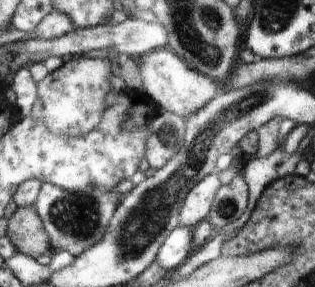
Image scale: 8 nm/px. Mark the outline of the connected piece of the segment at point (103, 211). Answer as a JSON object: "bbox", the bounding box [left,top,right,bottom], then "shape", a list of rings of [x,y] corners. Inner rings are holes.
{"bbox":[32,182,120,257],"shape":[[[42,182],[39,195],[32,207],[44,223],[52,251],[65,250],[79,257],[89,247],[93,247],[97,241],[103,239],[103,233],[119,205],[120,198],[116,190],[101,191],[97,187],[89,187],[81,193],[71,193],[57,185]]]}

